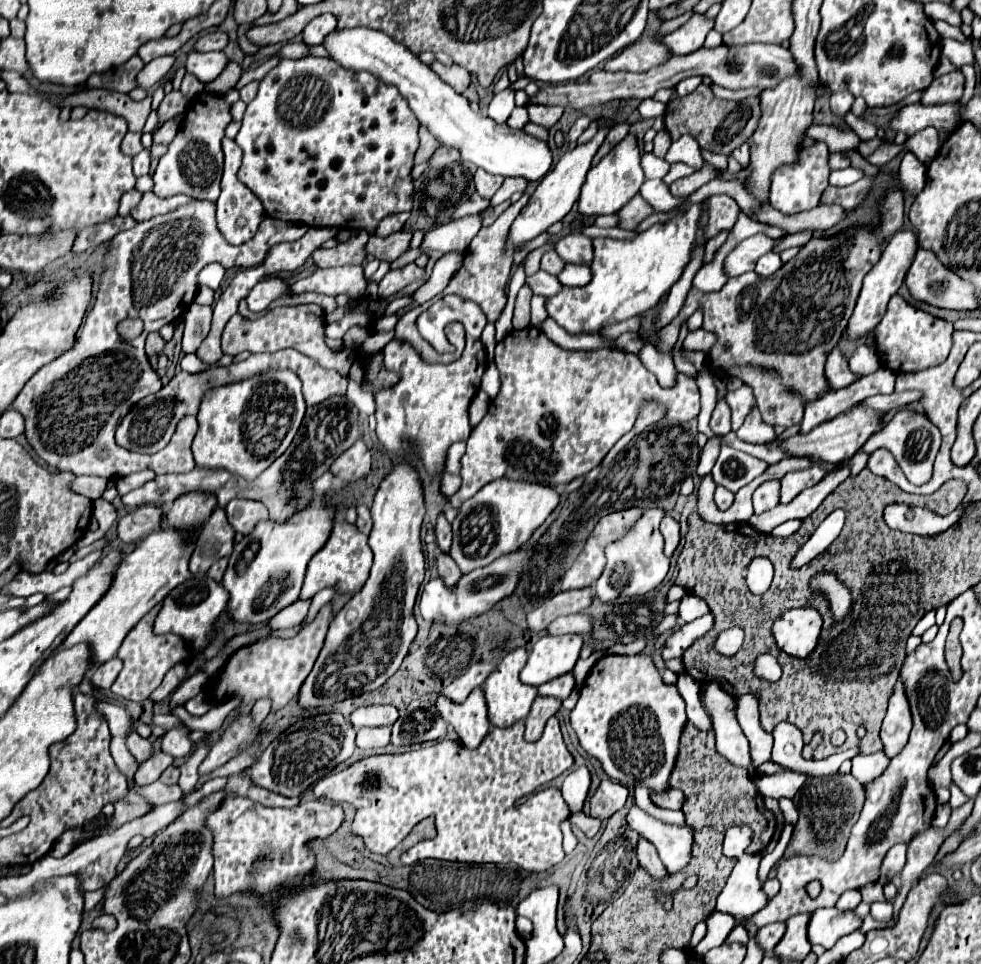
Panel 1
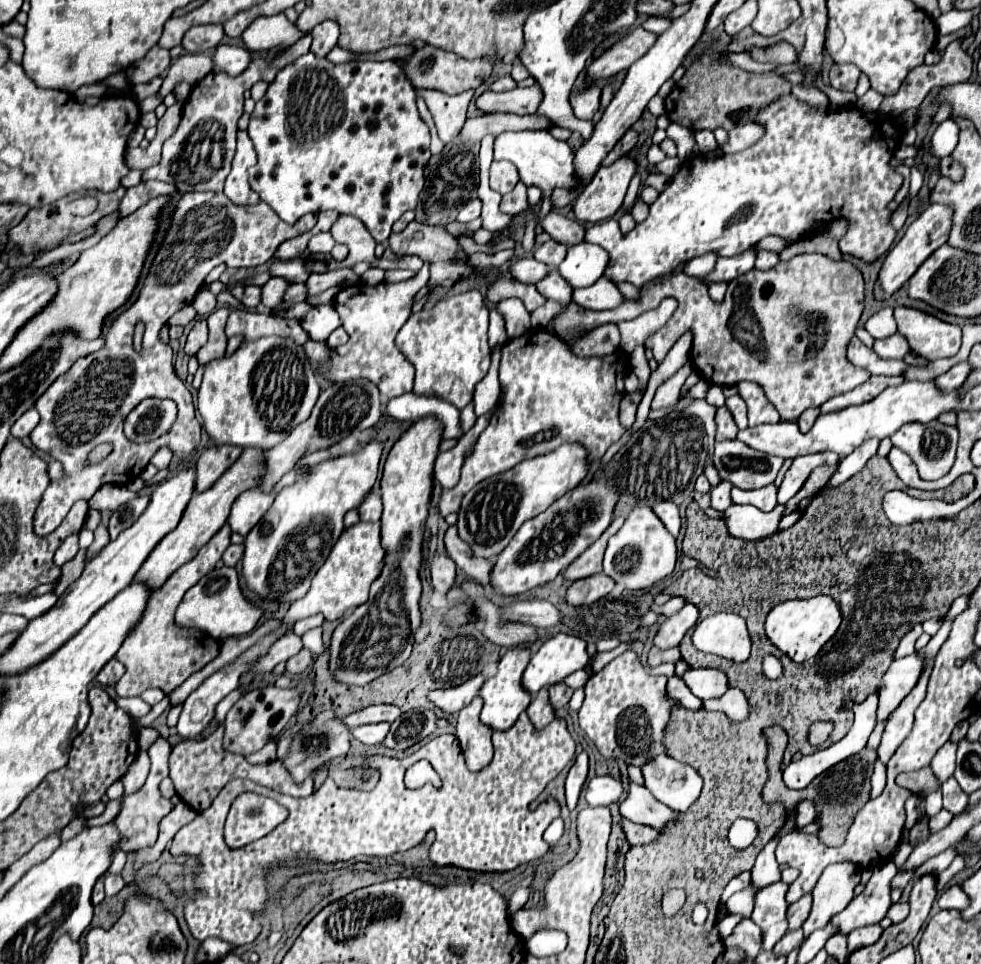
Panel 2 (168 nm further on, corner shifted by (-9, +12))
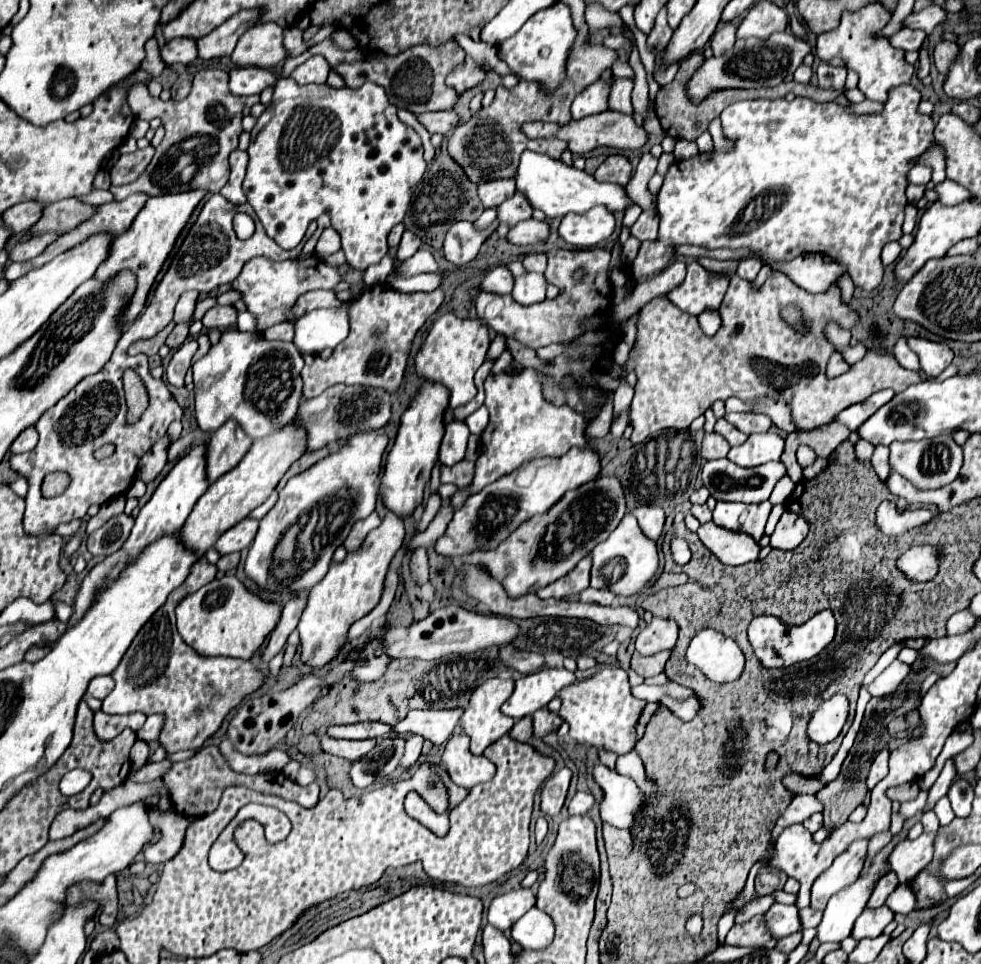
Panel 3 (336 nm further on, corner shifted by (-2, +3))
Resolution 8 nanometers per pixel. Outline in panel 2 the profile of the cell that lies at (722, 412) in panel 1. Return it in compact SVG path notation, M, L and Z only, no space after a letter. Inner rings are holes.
M722 406L718 412L716 412L716 424L718 424L718 430L716 430L716 440L726 440L726 438L736 438L736 432L738 432L738 426L730 414L730 410L726 410L726 406Z

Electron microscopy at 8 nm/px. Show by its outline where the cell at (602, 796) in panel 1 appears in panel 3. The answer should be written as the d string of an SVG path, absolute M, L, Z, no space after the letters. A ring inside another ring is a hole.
M579 791L573 795L573 799L567 805L569 815L585 815L593 805L593 795L587 791Z

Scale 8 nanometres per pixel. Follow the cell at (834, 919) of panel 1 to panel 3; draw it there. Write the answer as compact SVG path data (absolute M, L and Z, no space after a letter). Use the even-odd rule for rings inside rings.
M883 905L879 909L865 909L859 919L855 921L855 927L853 927L853 937L855 939L875 939L883 933L883 929L893 921L893 911Z

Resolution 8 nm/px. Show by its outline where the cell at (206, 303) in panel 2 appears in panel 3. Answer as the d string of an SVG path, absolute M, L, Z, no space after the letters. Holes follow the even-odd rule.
M215 305L213 309L209 309L205 313L205 317L201 319L203 327L205 329L211 329L211 327L217 327L217 329L229 329L235 325L235 319L237 319L237 311L233 307L221 307L221 305Z

